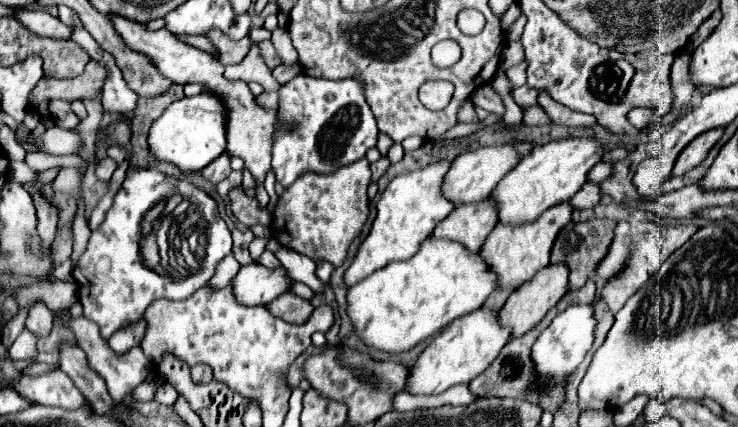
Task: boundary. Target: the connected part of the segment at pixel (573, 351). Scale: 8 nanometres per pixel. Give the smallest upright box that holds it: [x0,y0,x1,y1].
[531,304,597,386]

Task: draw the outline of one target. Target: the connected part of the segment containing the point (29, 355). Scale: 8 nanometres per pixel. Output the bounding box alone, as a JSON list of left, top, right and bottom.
[9,330,37,362]

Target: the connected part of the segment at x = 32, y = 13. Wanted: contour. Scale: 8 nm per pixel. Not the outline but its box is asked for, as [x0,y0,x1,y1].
[17,8,73,40]

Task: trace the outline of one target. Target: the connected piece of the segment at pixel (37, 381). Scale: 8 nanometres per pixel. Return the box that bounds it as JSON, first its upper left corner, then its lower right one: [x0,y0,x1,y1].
[11,370,85,408]

